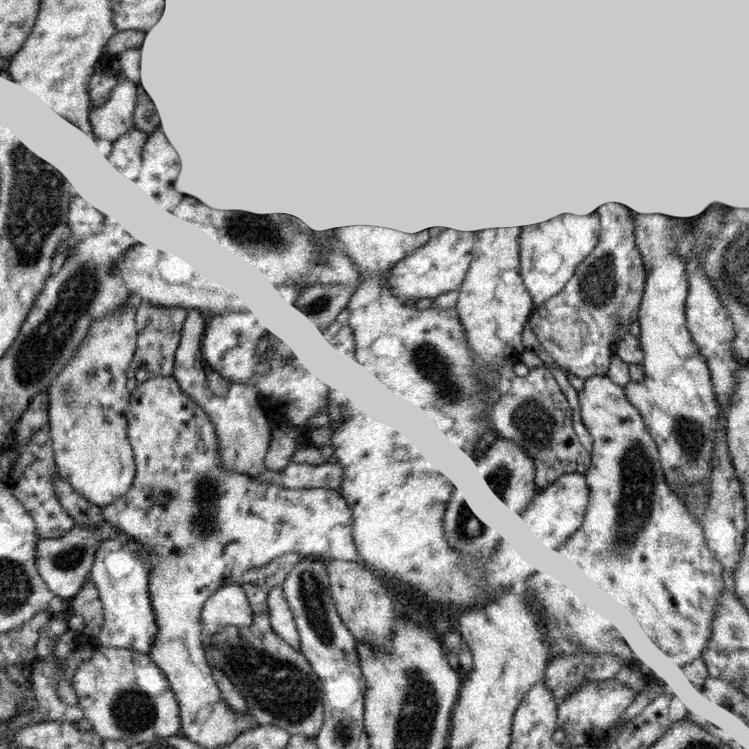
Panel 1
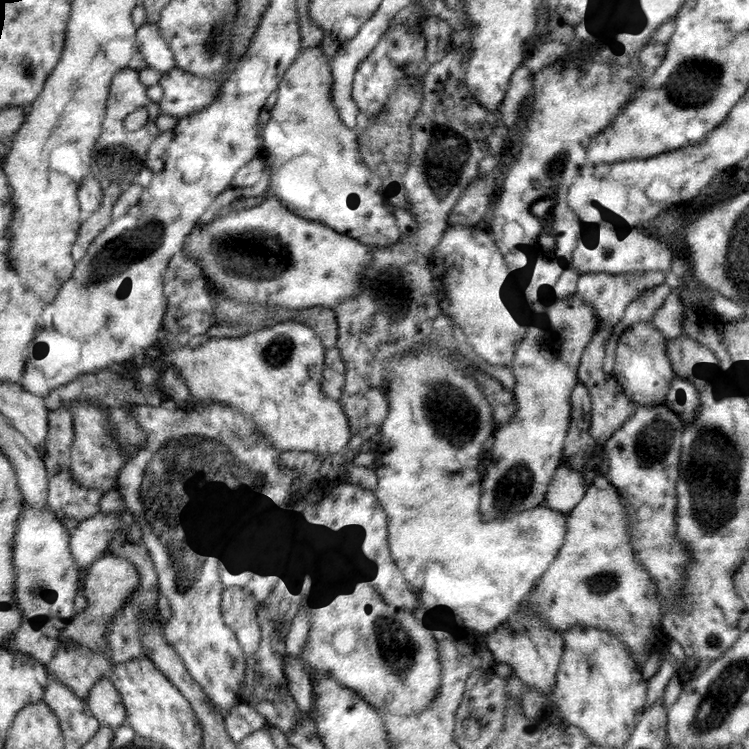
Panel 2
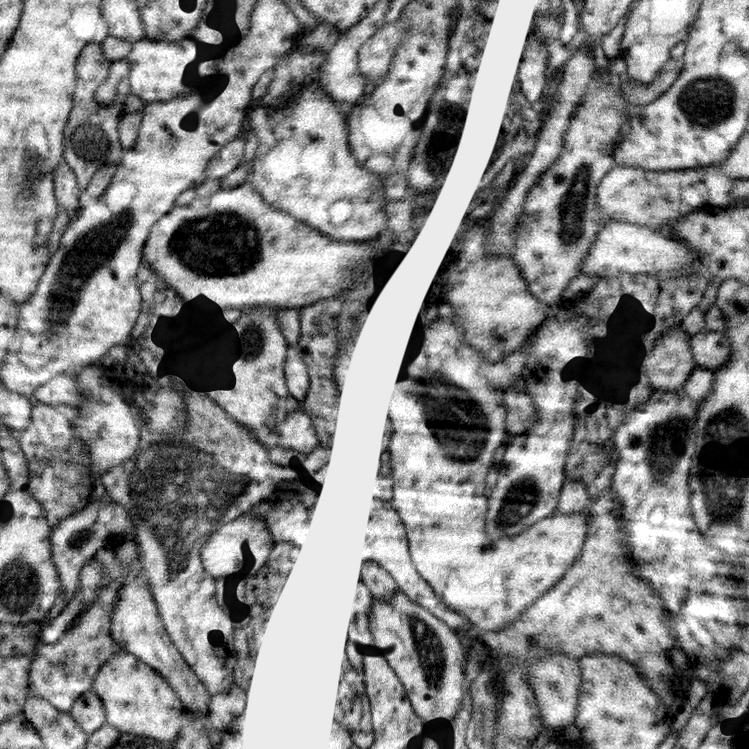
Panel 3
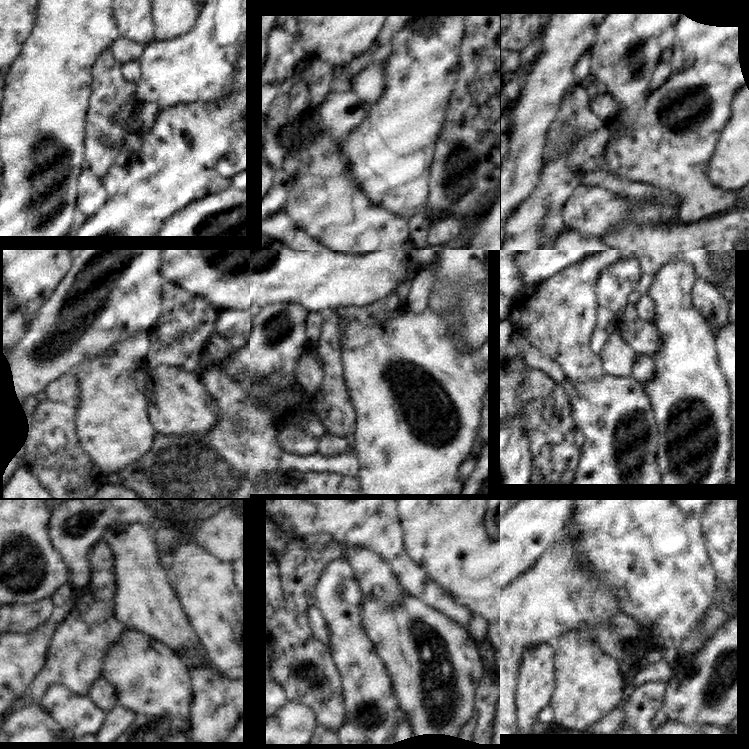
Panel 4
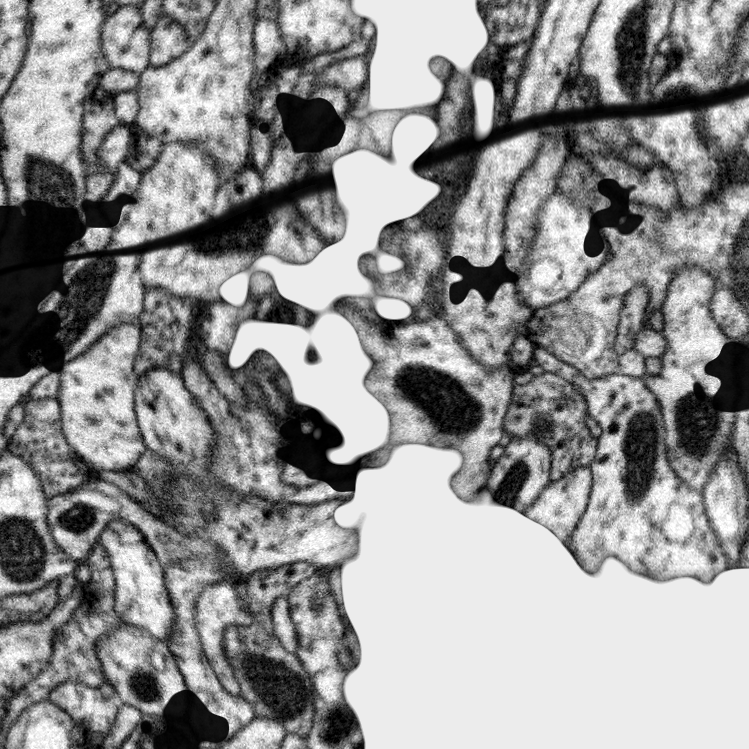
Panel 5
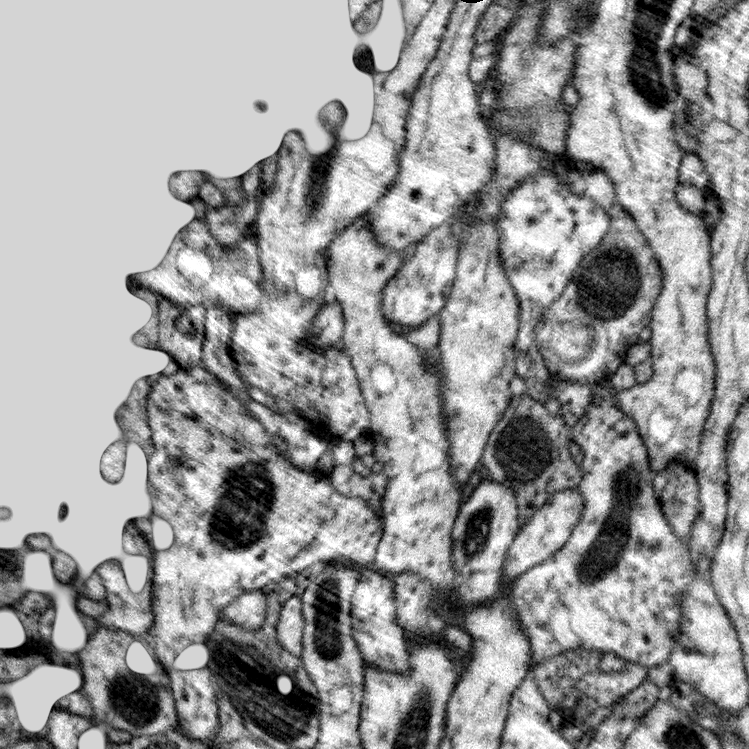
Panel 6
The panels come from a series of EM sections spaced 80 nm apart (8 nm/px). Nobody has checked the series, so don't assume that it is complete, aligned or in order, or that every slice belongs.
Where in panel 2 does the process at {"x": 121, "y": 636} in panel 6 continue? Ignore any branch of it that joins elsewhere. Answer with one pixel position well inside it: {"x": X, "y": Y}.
{"x": 155, "y": 710}

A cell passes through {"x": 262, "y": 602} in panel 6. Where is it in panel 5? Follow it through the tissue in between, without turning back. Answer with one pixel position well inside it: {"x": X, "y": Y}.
{"x": 220, "y": 607}

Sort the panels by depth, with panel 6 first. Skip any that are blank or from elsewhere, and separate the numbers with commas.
6, 1, 5, 4, 3, 2

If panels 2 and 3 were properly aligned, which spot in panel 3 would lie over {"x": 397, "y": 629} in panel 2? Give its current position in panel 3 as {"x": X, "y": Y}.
{"x": 425, "y": 627}

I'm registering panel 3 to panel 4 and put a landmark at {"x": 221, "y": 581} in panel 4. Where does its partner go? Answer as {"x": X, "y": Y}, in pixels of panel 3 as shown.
{"x": 206, "y": 597}

